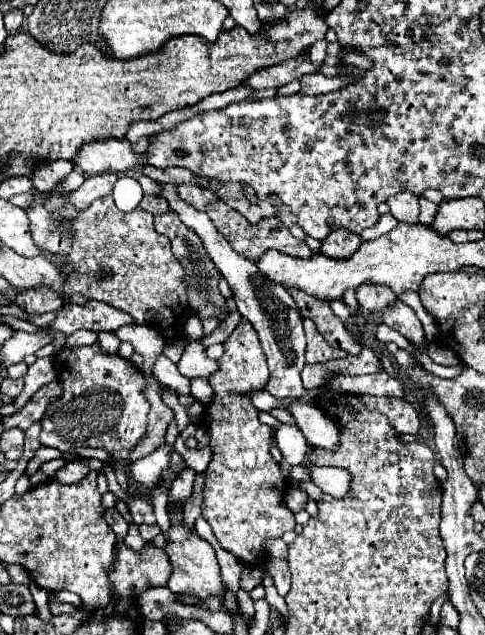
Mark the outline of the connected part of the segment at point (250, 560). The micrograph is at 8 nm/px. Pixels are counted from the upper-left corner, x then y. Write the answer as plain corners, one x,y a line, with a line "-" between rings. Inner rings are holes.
241,320
225,340
225,354
219,364
221,368
209,376
215,396
205,410
205,424
211,436
213,460
205,470
207,482
201,510
221,548
237,556
243,564
257,566
267,556
263,542
267,538
281,538
287,530
293,530
295,518
281,504
283,490
277,486
287,486
287,480
269,452
271,428
259,422
255,406
245,396
245,390
261,390
269,376
259,336
247,320

